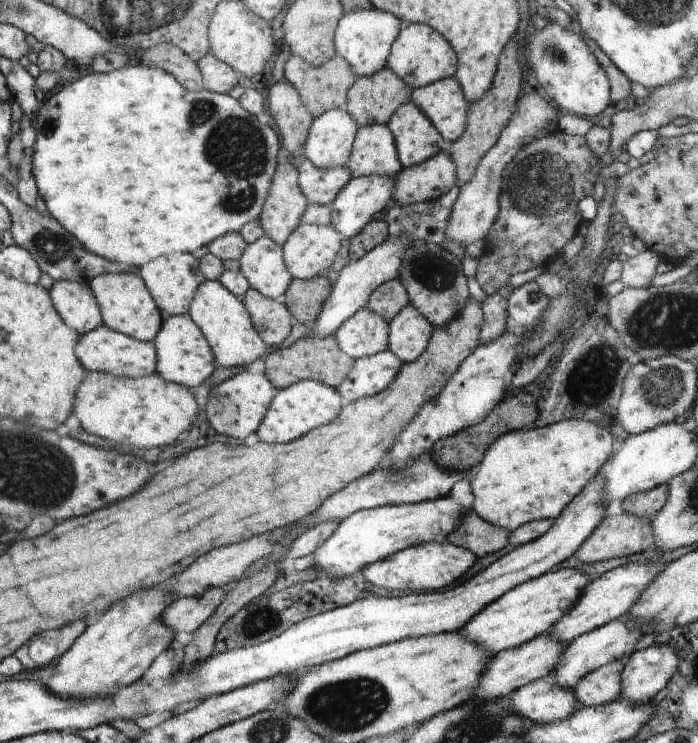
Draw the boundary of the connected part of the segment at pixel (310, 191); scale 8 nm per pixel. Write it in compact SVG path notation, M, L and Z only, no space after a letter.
M306 159L298 171L298 186L309 204L326 206L336 198L352 177L348 167L336 167L328 170L314 166Z

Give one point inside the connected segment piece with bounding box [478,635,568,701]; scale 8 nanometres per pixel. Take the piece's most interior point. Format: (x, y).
(537, 659)

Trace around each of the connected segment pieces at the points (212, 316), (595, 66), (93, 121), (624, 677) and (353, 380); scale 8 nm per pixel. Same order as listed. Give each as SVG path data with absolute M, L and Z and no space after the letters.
M205 280L194 293L190 308L190 318L198 325L208 341L214 355L215 368L245 368L257 359L268 355L268 344L258 336L251 321L251 314L218 280Z
M550 22L530 36L530 62L539 86L558 104L561 112L578 114L596 121L614 105L611 102L609 78L585 40L572 27Z
M128 64L112 72L92 72L80 76L72 83L64 82L47 95L33 117L32 124L36 131L36 142L30 166L33 167L39 196L45 201L54 220L59 222L64 230L73 234L84 250L97 254L104 260L135 268L170 253L192 253L224 234L239 232L244 224L258 219L268 198L270 182L278 164L277 154L282 147L276 132L268 124L260 123L257 116L246 112L238 99L206 88L189 91L165 70L142 65Z
M653 640L647 641L644 648L634 651L623 668L620 675L620 686L622 686L622 696L624 700L632 704L648 704L655 701L663 693L670 678L678 670L678 656L674 646L668 644L655 644Z
M390 349L354 359L348 376L337 388L343 406L384 390L396 378L402 365L403 362Z

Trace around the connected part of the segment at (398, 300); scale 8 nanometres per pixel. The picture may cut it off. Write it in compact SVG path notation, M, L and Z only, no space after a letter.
M398 278L385 282L373 290L367 307L389 323L408 304L408 293Z

